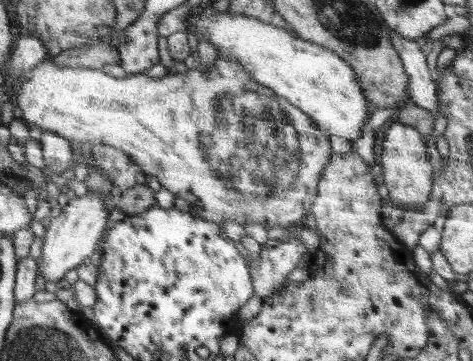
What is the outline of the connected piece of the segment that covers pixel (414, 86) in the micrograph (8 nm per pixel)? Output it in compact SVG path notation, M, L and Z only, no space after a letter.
M391 32L392 46L400 52L403 69L409 76L409 100L425 108L434 117L437 115L437 85L429 73L426 48L418 40L404 38Z

